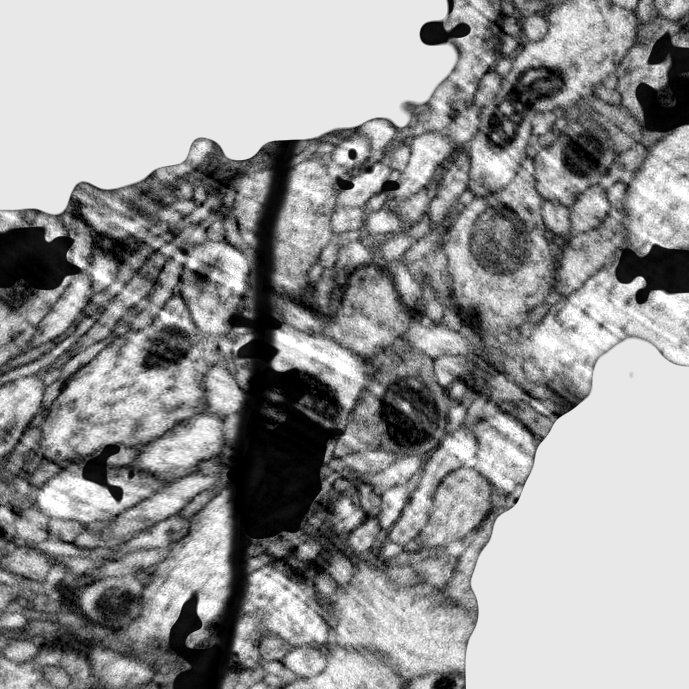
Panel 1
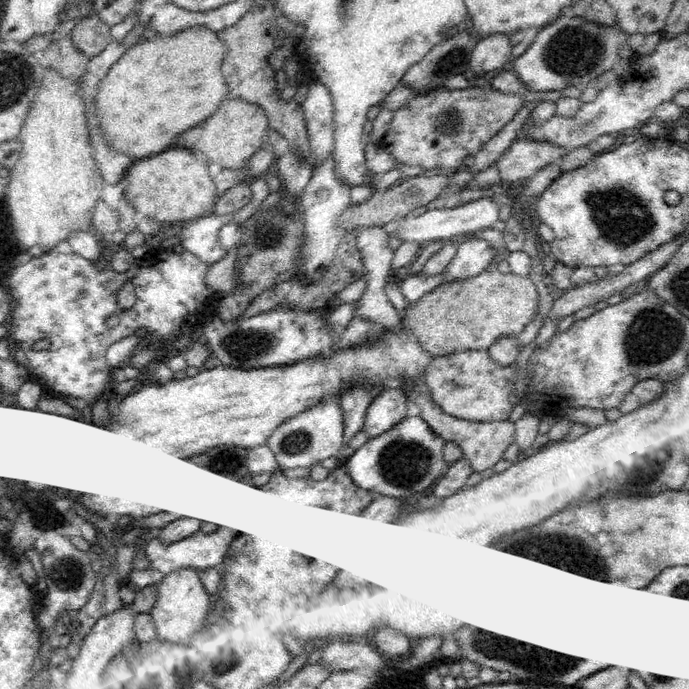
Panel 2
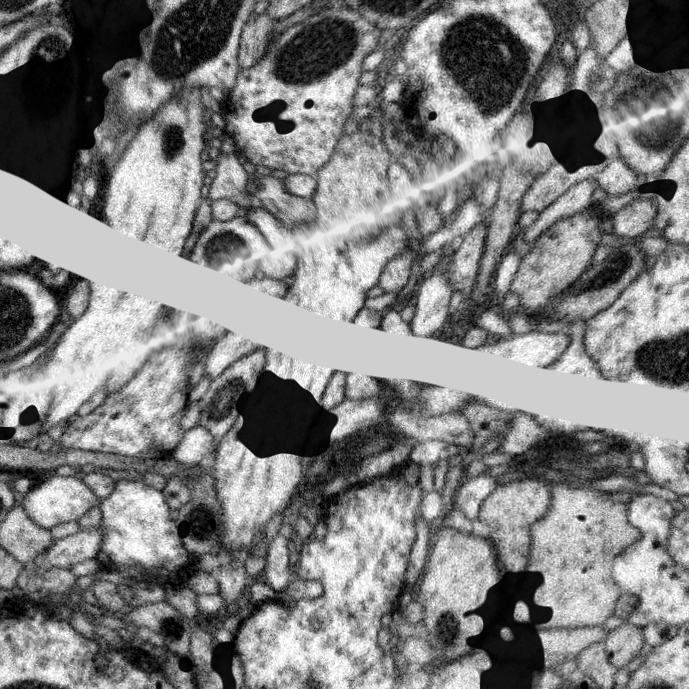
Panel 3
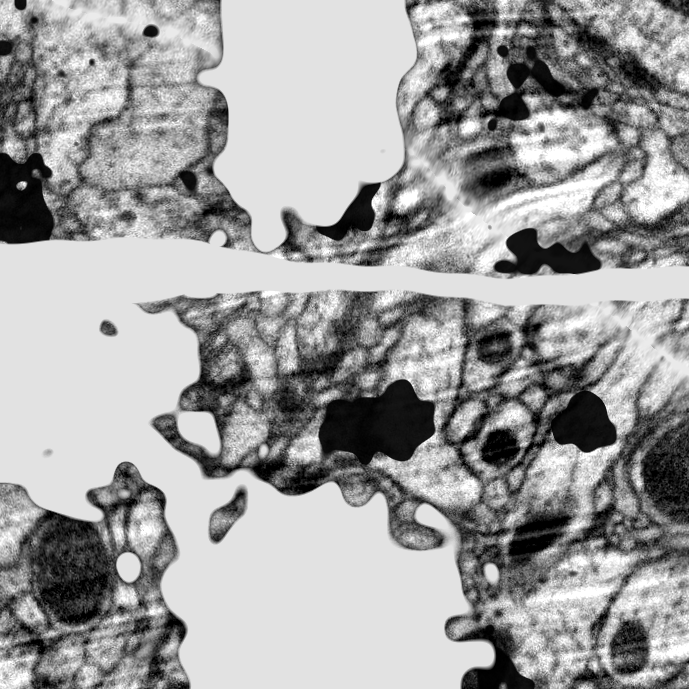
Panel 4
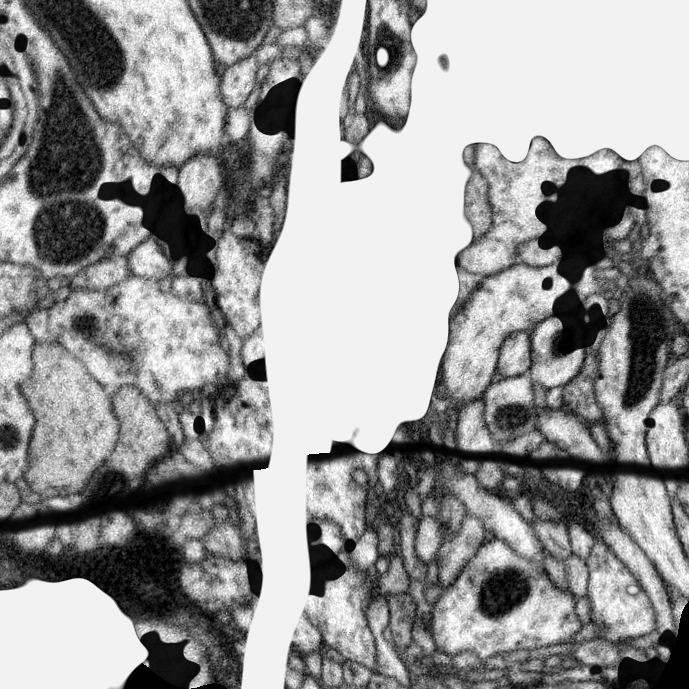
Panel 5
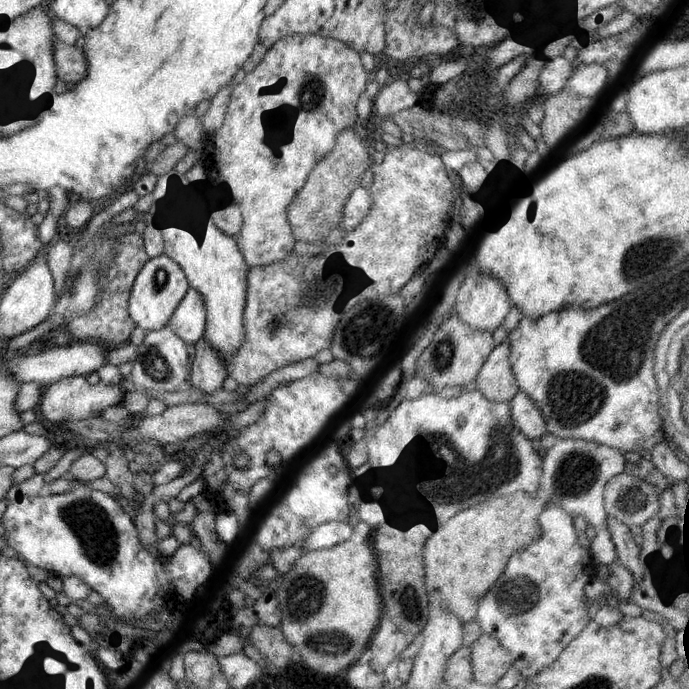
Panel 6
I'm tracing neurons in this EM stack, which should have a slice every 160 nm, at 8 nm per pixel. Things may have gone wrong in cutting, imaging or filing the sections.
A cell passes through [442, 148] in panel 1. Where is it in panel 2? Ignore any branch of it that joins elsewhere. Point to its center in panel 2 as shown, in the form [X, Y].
[443, 225]

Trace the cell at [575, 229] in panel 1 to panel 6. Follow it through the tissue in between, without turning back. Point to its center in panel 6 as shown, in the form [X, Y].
[485, 302]

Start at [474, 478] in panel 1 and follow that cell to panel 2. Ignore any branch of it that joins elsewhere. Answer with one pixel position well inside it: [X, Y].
[172, 187]

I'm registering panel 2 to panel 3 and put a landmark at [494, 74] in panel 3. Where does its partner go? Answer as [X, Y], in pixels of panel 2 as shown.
[608, 197]

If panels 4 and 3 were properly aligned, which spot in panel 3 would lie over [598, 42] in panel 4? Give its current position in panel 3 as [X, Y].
[122, 647]

